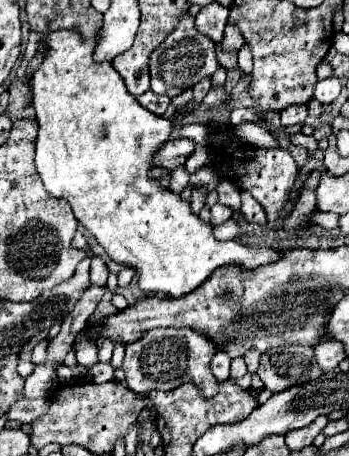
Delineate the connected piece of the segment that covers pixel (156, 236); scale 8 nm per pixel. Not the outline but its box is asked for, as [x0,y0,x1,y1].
[31,30,279,298]

